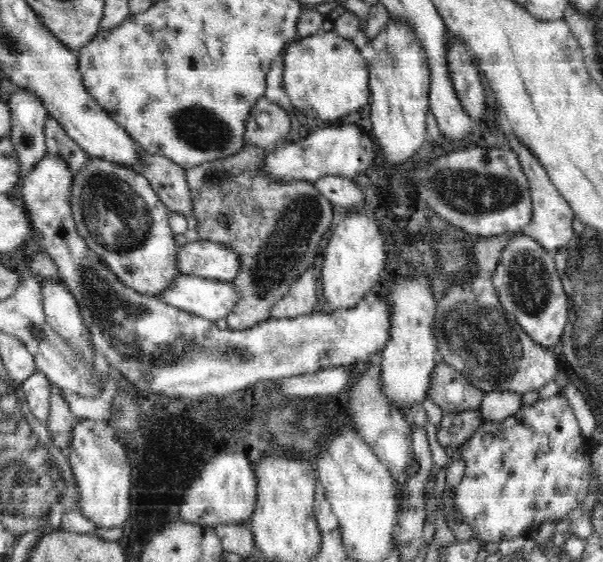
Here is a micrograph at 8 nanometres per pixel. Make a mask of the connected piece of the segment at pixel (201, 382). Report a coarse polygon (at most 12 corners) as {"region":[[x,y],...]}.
{"region":[[74,172],[20,189],[91,344],[135,389],[225,399],[390,339],[369,293],[221,331],[121,283],[79,236]]}

